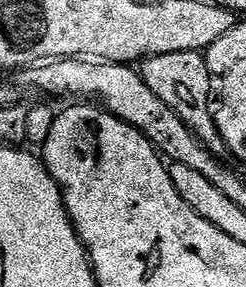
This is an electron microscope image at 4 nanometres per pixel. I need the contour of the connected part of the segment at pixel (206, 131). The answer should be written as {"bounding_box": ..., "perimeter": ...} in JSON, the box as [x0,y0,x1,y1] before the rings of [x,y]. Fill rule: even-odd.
{"bounding_box":[138,49,226,156],"perimeter":[[[164,49],[161,55],[151,55],[149,54],[143,60],[143,62],[145,61],[144,64],[139,64],[138,70],[140,76],[146,81],[146,85],[150,85],[150,89],[154,89],[154,97],[166,101],[166,105],[170,105],[170,109],[174,109],[174,113],[178,113],[178,117],[182,117],[184,124],[204,142],[205,147],[213,155],[223,156],[226,151],[224,138],[220,135],[216,123],[212,120],[211,110],[207,106],[204,108],[196,100],[206,95],[206,88],[210,83],[207,58],[199,50]]]}

